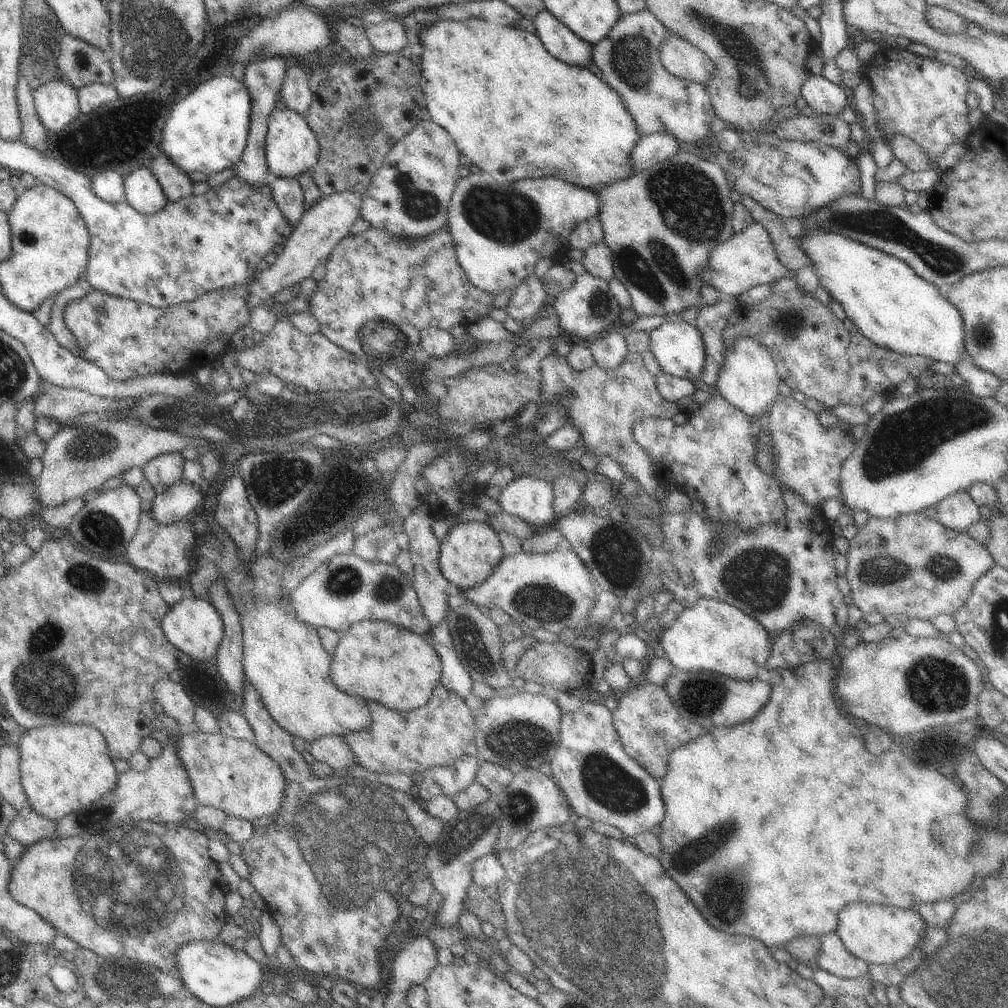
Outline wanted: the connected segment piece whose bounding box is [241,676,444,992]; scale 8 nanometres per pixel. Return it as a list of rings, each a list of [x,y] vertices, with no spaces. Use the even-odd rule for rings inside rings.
[[[244,676],[244,708],[243,715],[249,722],[252,730],[254,730],[255,741],[253,742],[262,750],[271,756],[280,766],[286,778],[286,790],[284,790],[284,800],[282,800],[282,808],[278,814],[278,820],[270,826],[256,827],[254,834],[250,840],[243,844],[242,858],[248,864],[248,881],[254,886],[256,892],[265,900],[267,910],[274,918],[274,922],[280,928],[280,942],[292,954],[294,965],[314,974],[323,974],[325,977],[330,976],[337,980],[344,979],[354,985],[359,984],[374,991],[385,985],[387,970],[382,967],[378,954],[384,952],[386,938],[390,936],[395,927],[396,920],[400,916],[403,905],[399,902],[399,887],[406,878],[414,878],[415,874],[423,870],[425,858],[429,848],[437,842],[438,836],[444,830],[443,822],[436,817],[430,816],[424,809],[423,804],[414,796],[414,793],[406,793],[392,789],[384,784],[378,783],[378,780],[366,779],[366,772],[358,772],[358,776],[354,776],[354,772],[349,775],[334,773],[329,777],[319,779],[314,773],[312,767],[304,760],[302,754],[292,745],[292,736],[290,732],[286,732],[280,725],[270,716],[270,712],[266,710],[264,702],[260,700],[260,694],[256,692],[256,688],[252,686],[252,682]]]

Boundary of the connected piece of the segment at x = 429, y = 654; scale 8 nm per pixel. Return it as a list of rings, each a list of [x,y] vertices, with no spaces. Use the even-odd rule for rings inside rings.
[[[363,620],[358,624],[352,624],[350,630],[341,635],[330,666],[330,676],[338,690],[367,701],[379,702],[386,708],[397,711],[413,711],[426,704],[432,693],[441,685],[442,675],[442,660],[428,638],[391,622],[375,620]]]

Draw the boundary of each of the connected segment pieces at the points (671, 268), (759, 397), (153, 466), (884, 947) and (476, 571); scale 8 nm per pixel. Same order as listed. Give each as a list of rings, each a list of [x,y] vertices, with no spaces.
[[[676,153],[670,158],[666,158],[662,162],[658,162],[648,169],[644,169],[640,172],[634,173],[633,176],[628,178],[622,178],[615,182],[612,182],[602,187],[597,194],[597,203],[602,206],[599,207],[598,218],[600,218],[600,224],[602,224],[602,230],[604,231],[604,240],[612,250],[613,253],[613,267],[615,277],[624,284],[624,288],[628,290],[631,296],[632,307],[637,316],[667,316],[679,315],[680,312],[688,310],[688,308],[694,308],[694,306],[700,305],[700,289],[704,288],[706,284],[702,282],[702,278],[698,280],[698,268],[706,268],[710,262],[710,252],[714,251],[714,248],[720,243],[724,243],[730,240],[734,234],[734,227],[732,224],[733,218],[733,206],[736,197],[731,184],[729,184],[725,177],[725,171],[712,159],[704,159],[694,153]]]
[[[740,336],[732,342],[732,346],[725,350],[724,364],[720,368],[718,380],[716,380],[716,390],[721,394],[736,410],[744,412],[748,418],[760,418],[766,414],[773,406],[774,400],[780,394],[780,380],[777,373],[776,362],[768,348],[763,348],[754,338]]]
[[[171,452],[156,456],[143,467],[145,480],[153,487],[163,484],[164,487],[172,486],[182,478],[185,453]]]
[[[860,902],[850,904],[840,912],[837,933],[852,956],[869,965],[876,963],[880,966],[890,966],[907,957],[921,944],[926,929],[926,923],[918,911]]]
[[[465,521],[454,525],[439,546],[439,566],[454,590],[470,590],[480,586],[504,560],[505,554],[497,533],[488,523]]]

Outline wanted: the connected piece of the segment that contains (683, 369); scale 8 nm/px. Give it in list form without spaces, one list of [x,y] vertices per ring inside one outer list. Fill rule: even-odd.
[[[673,318],[654,329],[650,351],[661,370],[695,382],[704,368],[704,339],[696,325]]]

